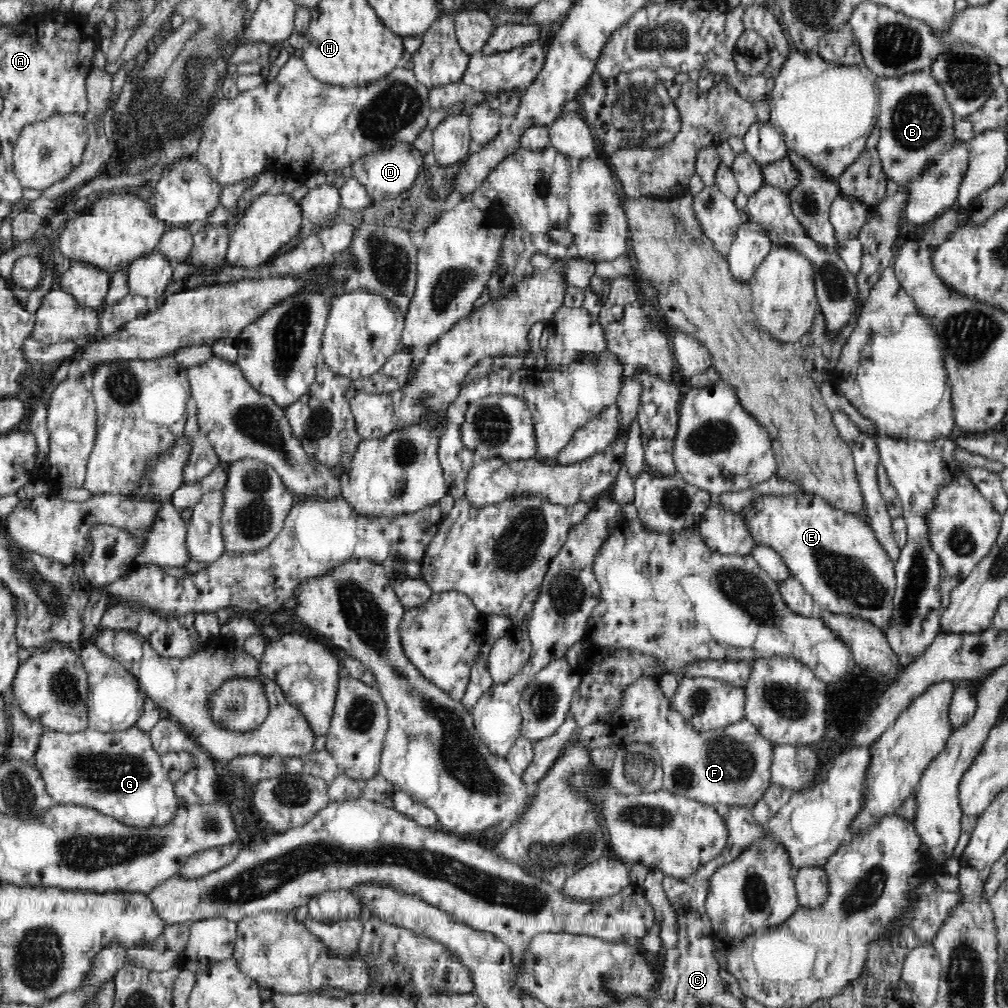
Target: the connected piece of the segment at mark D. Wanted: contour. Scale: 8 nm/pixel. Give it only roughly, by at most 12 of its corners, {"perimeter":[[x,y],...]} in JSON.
{"perimeter":[[413,143],[352,164],[374,205],[409,190],[424,169]]}

